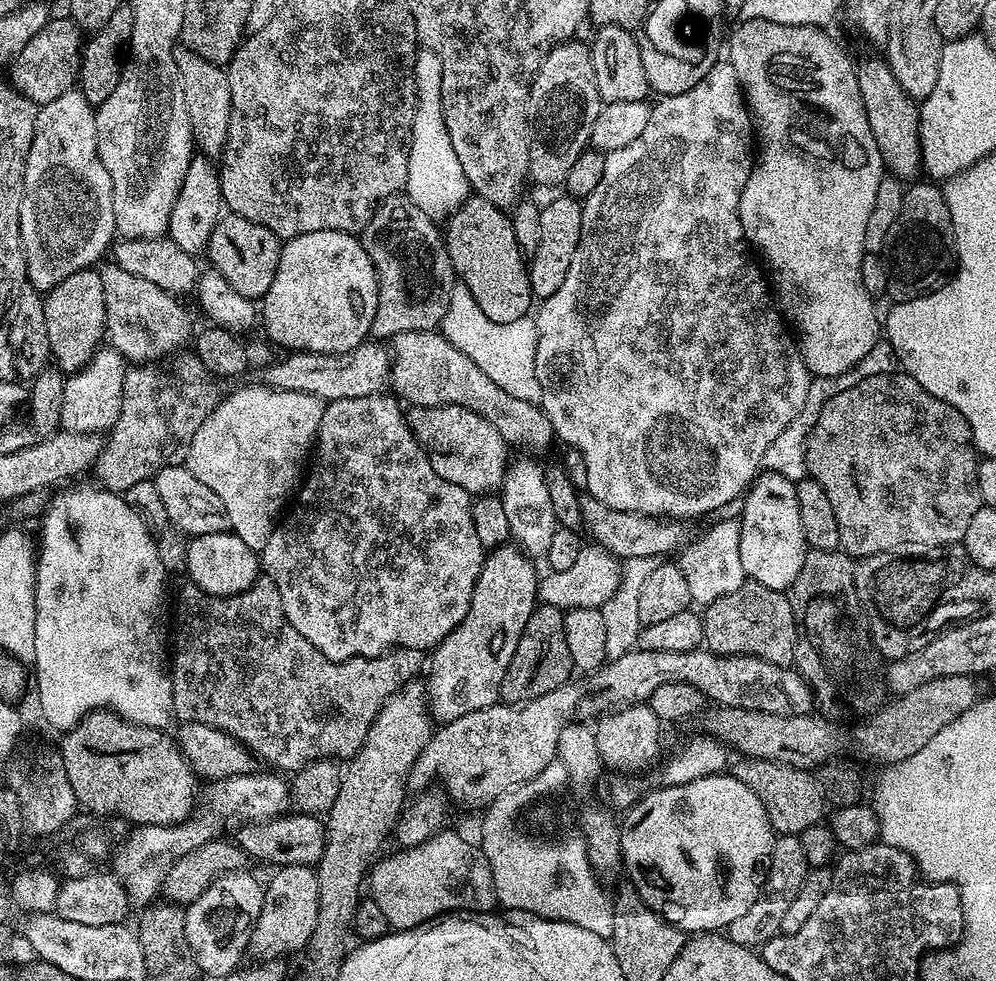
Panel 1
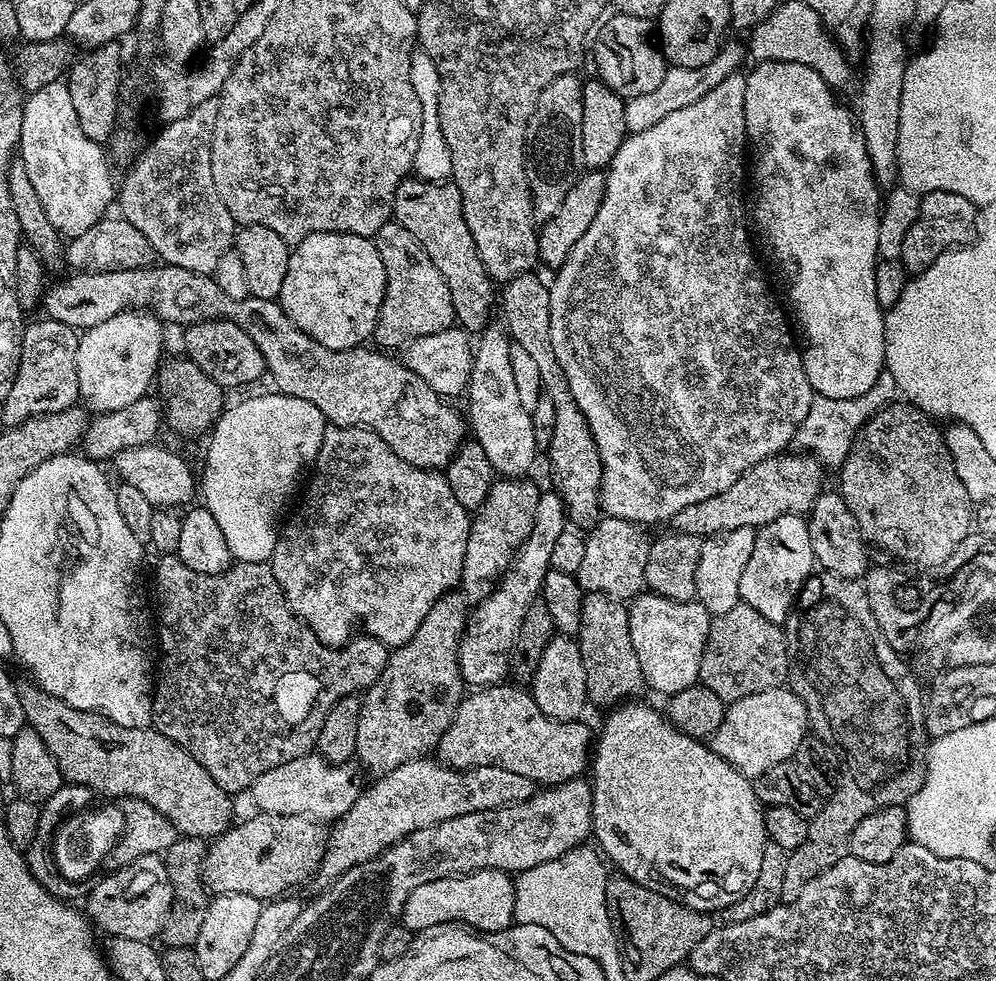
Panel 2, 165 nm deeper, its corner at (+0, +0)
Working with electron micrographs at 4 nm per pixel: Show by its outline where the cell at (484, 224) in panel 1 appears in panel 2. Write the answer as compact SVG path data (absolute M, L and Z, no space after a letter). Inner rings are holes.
M419 178L403 180L396 191L392 210L395 223L406 226L406 230L422 242L422 250L430 254L430 262L434 262L438 274L446 278L446 286L450 286L450 302L454 302L455 323L469 334L483 332L489 327L488 315L492 308L494 312L494 281L474 246L470 226L466 226L458 186L451 182Z

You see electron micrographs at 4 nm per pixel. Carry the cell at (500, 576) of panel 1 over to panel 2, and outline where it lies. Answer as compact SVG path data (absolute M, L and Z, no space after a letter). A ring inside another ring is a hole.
M532 478L493 479L492 489L486 498L486 502L482 502L482 506L475 509L474 515L471 517L470 534L466 538L466 558L462 558L462 574L460 575L459 587L469 601L485 600L496 589L500 577L512 565L512 559L515 558L516 551L524 545L530 530L534 526L534 510L538 506L540 493L541 489L536 488Z

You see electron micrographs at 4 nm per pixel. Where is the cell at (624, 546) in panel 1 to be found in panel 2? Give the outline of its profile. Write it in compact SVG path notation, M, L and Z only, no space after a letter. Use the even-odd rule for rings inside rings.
M777 454L766 458L750 466L750 470L746 470L746 474L742 474L742 478L738 478L738 482L734 482L734 486L729 486L722 494L714 494L714 498L706 498L706 502L694 502L694 506L678 510L678 514L671 518L671 527L682 534L711 538L739 528L761 528L788 512L804 516L825 487L826 472L815 456L788 455Z

